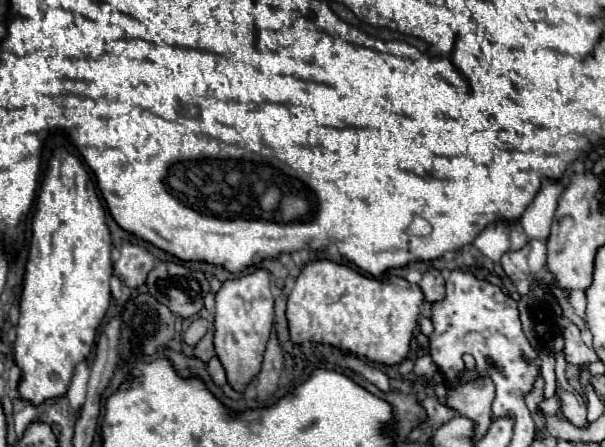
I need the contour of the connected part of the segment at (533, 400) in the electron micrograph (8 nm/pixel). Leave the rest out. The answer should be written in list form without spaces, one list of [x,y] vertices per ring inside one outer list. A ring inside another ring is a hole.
[[[537,375],[535,383],[533,383],[533,389],[525,396],[525,403],[535,422],[538,422],[538,415],[536,413],[537,406],[541,401],[545,401],[545,397],[543,397],[543,387],[545,387],[543,377]]]

